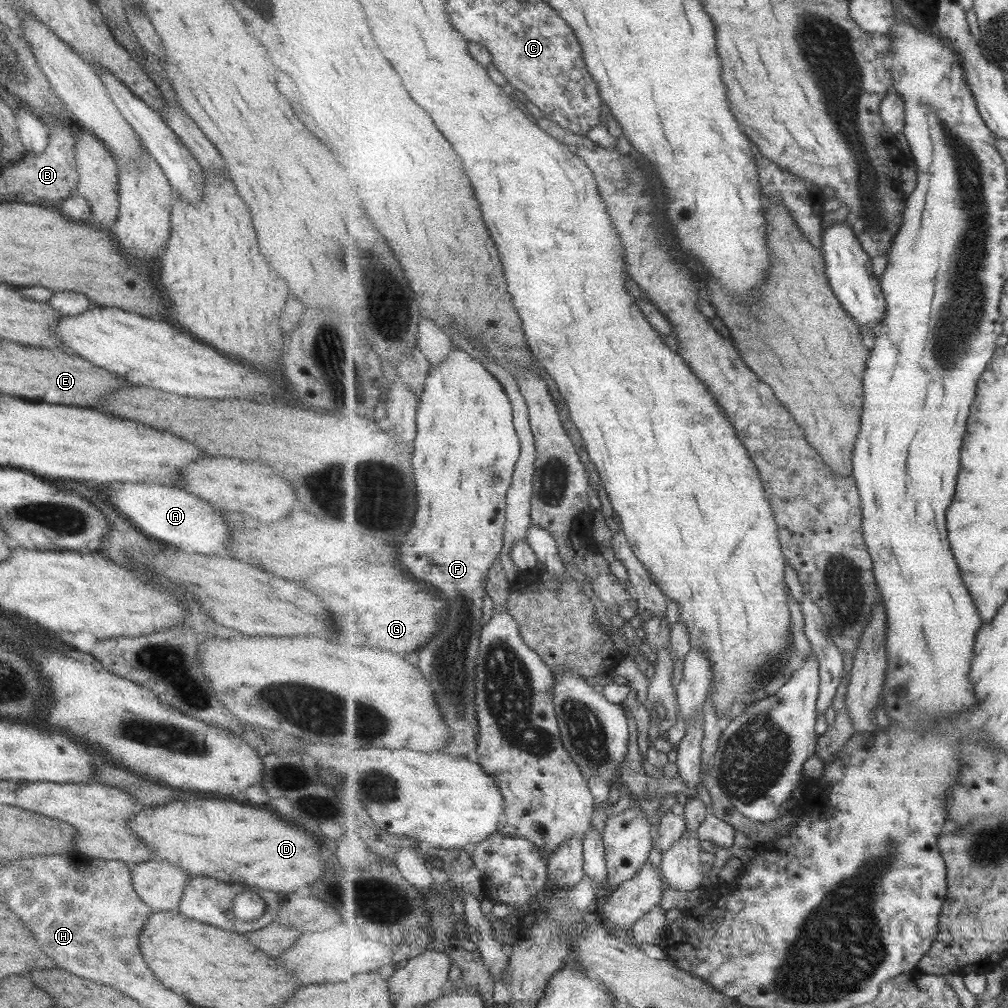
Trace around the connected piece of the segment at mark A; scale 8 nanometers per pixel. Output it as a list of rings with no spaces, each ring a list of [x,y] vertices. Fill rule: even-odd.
[[[121,484],[119,488],[105,488],[107,502],[143,534],[171,546],[189,544],[199,554],[223,554],[227,544],[227,526],[211,504],[187,494],[181,488],[167,488],[161,484]]]

